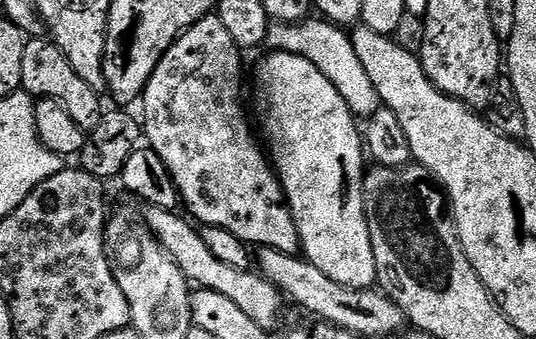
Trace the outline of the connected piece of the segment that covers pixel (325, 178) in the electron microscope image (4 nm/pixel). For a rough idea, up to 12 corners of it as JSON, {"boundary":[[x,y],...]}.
{"boundary":[[310,59],[256,73],[303,256],[373,288],[361,126]]}

